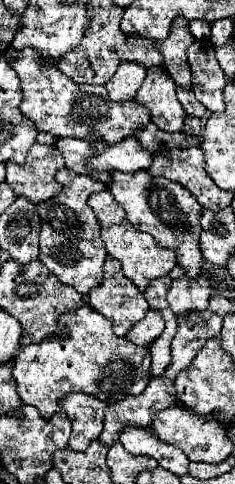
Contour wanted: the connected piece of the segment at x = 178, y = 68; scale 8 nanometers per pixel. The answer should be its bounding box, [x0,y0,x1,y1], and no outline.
[155,17,193,89]

